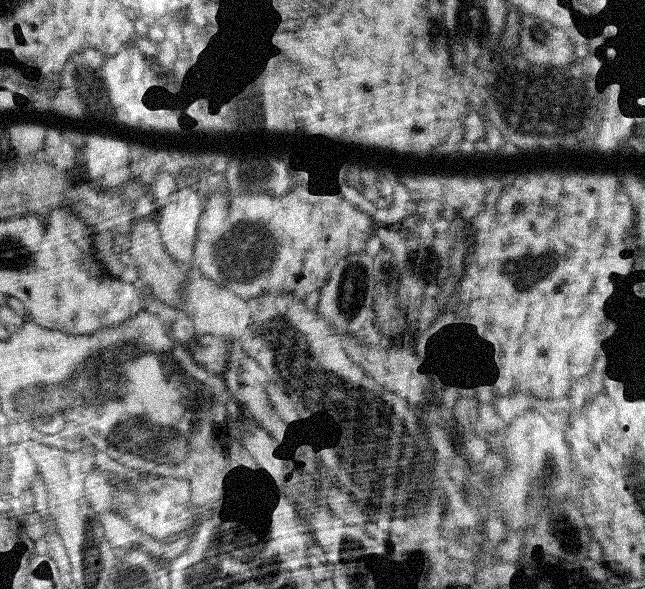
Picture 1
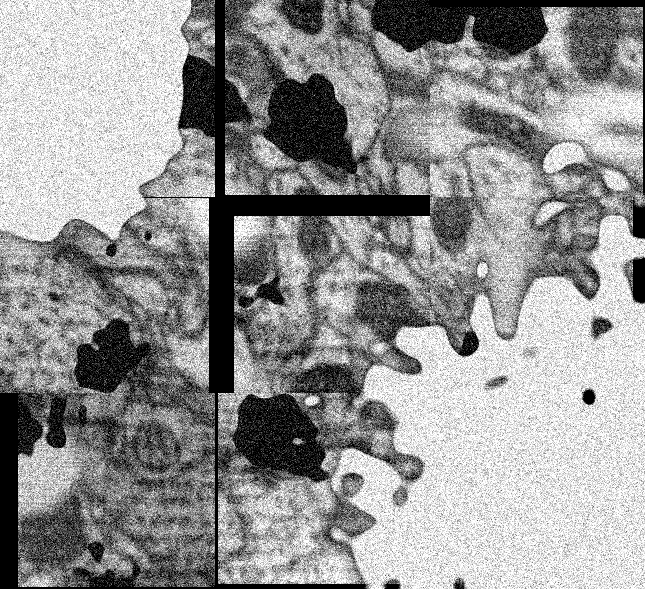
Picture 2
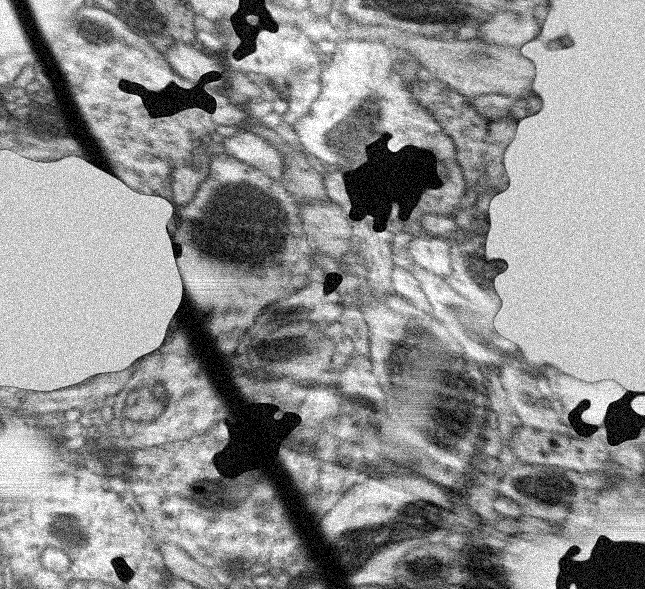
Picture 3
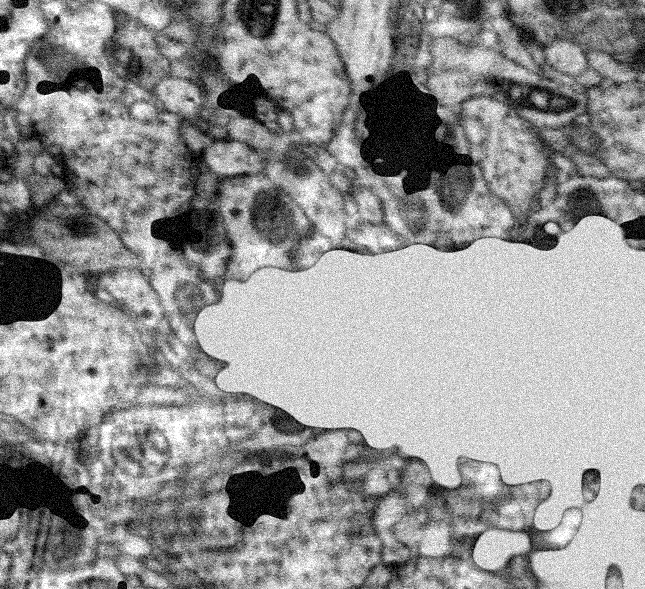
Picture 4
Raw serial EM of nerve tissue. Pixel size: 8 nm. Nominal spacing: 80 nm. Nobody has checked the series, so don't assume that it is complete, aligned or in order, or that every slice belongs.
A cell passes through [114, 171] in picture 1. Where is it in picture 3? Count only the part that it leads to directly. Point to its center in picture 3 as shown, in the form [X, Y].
[200, 68]

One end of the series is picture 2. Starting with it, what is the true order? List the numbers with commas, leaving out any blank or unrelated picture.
2, 4, 1, 3

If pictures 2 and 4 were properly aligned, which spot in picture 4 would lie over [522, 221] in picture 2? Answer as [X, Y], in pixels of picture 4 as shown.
[517, 178]

